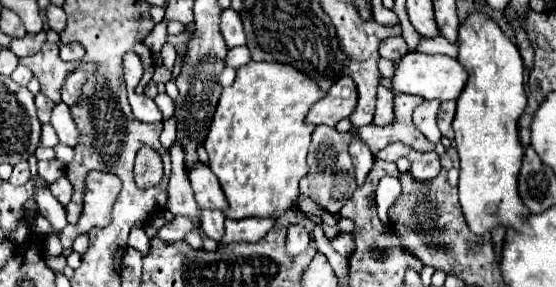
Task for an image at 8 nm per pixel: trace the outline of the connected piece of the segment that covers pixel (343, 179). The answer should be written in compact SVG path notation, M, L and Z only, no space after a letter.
M322 124L316 126L316 130L314 130L314 134L312 134L312 146L310 146L310 152L308 152L308 166L310 166L310 170L308 170L308 174L300 180L300 192L302 194L306 194L306 196L310 196L318 206L322 206L324 210L328 210L330 214L338 214L340 212L340 208L344 206L344 202L354 194L354 190L356 190L356 178L354 178L354 170L352 170L352 160L350 160L350 154L348 154L348 134L352 134L352 130L350 132L346 132L346 134L340 134L340 132L336 132L336 128L328 128L328 126Z

